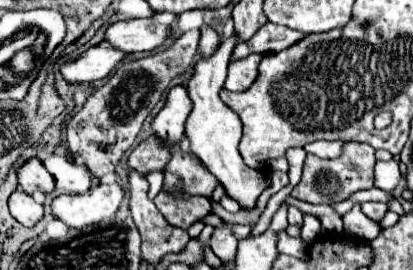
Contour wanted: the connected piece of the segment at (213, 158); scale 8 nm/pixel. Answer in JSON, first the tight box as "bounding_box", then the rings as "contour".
{"bounding_box":[185,33,271,209],"contour":[[[233,33],[231,37],[221,37],[217,51],[211,57],[201,57],[195,63],[193,77],[187,83],[187,91],[193,101],[193,111],[185,123],[185,137],[191,143],[191,151],[217,177],[217,181],[225,187],[227,195],[237,199],[237,203],[243,209],[253,209],[257,197],[261,195],[263,189],[269,187],[271,179],[269,179],[267,171],[263,173],[263,171],[251,169],[243,163],[243,159],[237,151],[237,145],[241,139],[241,119],[233,109],[229,109],[219,99],[219,91],[223,89],[223,83],[227,77],[227,65],[229,65],[229,59],[231,59],[231,53],[233,53],[237,41],[239,41],[237,33]]]}

